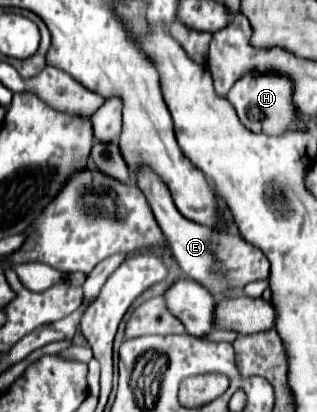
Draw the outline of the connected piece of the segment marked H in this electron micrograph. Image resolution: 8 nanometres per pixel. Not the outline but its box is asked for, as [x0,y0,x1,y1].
[228,74,300,136]

